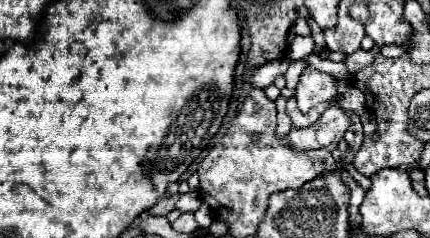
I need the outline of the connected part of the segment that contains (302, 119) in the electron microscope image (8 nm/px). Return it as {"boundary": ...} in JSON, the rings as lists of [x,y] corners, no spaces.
{"boundary":[[[289,97],[285,111],[287,111],[287,115],[291,117],[291,125],[293,125],[295,129],[303,129],[303,127],[309,127],[311,123],[315,123],[315,121],[321,117],[321,113],[323,113],[329,105],[333,105],[333,103],[335,103],[335,101],[331,101],[331,103],[321,103],[319,107],[313,107],[309,113],[301,113],[301,111],[297,109],[295,97]]]}

